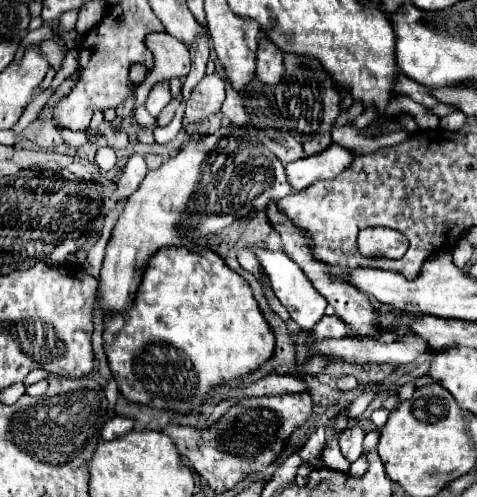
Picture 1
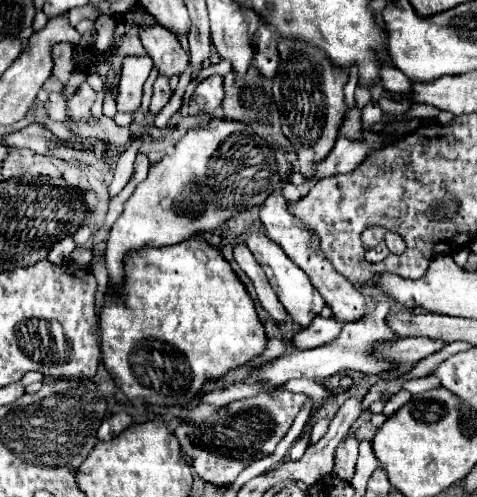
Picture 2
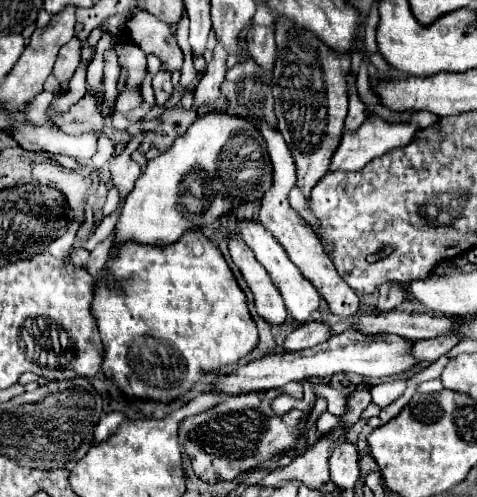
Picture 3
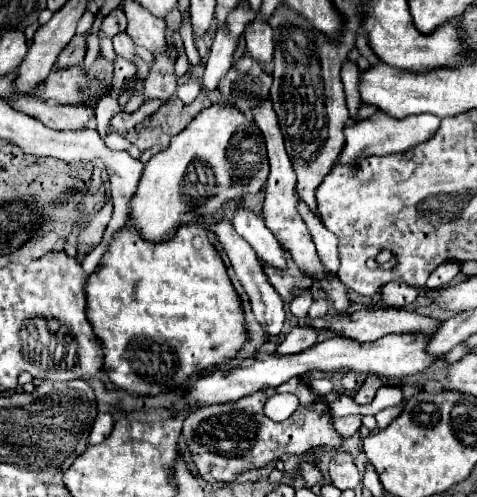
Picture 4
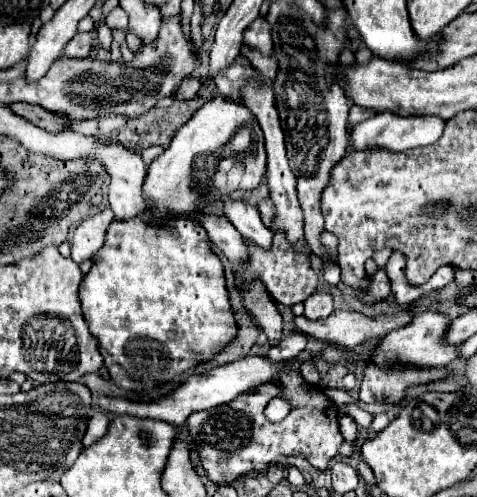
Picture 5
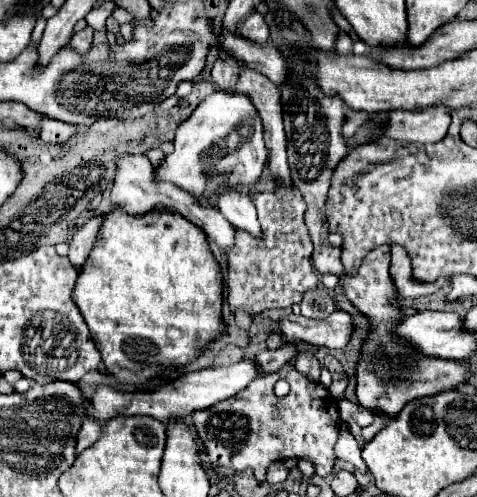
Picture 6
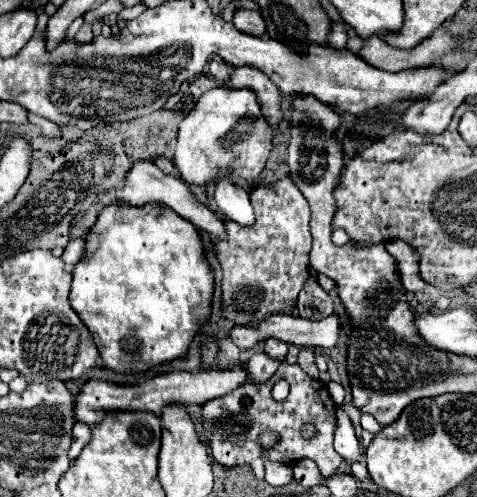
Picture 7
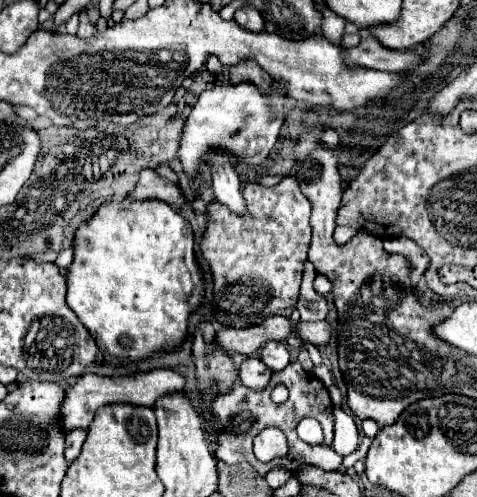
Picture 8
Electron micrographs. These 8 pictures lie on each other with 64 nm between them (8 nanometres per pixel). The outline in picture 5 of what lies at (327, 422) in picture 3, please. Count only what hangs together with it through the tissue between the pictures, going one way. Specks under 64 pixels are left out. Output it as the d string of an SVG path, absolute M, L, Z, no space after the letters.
M346 415L339 417L339 430L343 436L350 442L355 441L357 437L357 424L352 418Z

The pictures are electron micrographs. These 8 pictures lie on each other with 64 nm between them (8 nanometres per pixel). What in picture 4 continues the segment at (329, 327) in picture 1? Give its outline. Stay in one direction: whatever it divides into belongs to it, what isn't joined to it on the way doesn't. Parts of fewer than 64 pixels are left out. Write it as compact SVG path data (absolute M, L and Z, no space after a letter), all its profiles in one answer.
M298 324L296 328L292 328L286 336L284 336L284 340L282 340L282 344L276 348L276 354L280 354L280 356L288 356L288 354L300 354L300 352L304 352L306 348L310 348L312 344L316 344L316 336L318 336L318 332L314 330L314 328L308 328L306 324Z

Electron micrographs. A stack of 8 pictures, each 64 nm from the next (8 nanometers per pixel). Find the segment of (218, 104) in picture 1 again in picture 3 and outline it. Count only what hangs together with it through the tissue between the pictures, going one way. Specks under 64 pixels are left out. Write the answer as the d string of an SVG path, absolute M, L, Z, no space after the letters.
M216 44L214 52L212 52L212 60L208 62L208 66L202 74L200 84L196 86L196 100L194 100L196 106L210 104L220 98L220 84L226 76L226 58L228 58L228 52L224 50L224 46Z

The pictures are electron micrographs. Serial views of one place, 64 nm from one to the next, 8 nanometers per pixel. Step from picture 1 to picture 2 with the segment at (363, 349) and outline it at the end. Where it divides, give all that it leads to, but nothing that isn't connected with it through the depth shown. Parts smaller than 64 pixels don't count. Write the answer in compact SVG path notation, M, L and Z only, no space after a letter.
M394 338L392 344L384 344L378 348L376 356L388 356L390 360L396 360L398 364L410 364L420 362L426 356L442 350L446 342L442 340L428 340L428 338Z

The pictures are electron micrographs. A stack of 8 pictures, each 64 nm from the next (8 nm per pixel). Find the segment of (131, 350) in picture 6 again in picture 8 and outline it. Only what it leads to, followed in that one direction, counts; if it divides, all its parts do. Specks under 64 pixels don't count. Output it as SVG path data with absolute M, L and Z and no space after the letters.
M110 200L110 202L104 202L94 212L94 216L74 232L72 248L74 248L74 260L72 260L72 264L68 266L68 272L66 272L66 304L80 318L80 322L86 326L86 330L90 332L94 342L98 344L100 352L104 354L104 362L118 366L118 364L128 362L128 360L138 360L138 358L144 358L144 356L150 356L150 354L168 352L168 350L176 348L180 342L184 342L186 326L188 326L188 314L200 306L200 298L204 294L204 280L202 280L202 272L200 272L200 268L194 260L192 228L178 210L174 210L170 204L166 204L162 200L142 200L142 202Z

